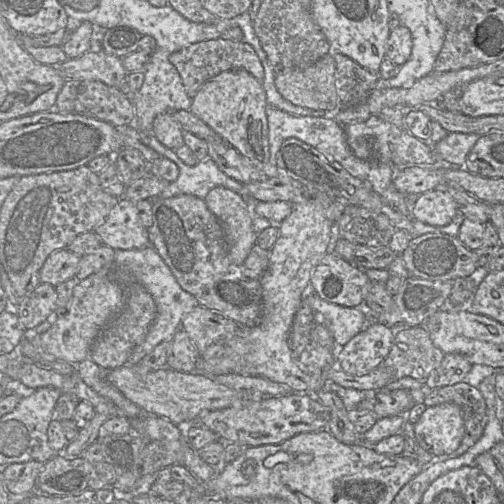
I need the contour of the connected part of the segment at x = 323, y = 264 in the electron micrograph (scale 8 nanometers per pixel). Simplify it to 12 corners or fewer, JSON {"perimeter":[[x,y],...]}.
{"perimeter":[[329,251],[312,271],[322,300],[363,305],[361,268]]}

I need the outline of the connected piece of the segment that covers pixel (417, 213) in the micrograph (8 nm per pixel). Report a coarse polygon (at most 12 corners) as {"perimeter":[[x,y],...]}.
{"perimeter":[[442,189],[420,194],[412,218],[432,226],[449,224],[458,213]]}

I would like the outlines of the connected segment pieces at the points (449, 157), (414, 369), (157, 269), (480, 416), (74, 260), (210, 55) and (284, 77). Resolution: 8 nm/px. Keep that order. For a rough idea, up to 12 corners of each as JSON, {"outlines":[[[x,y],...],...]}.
{"outlines":[[[447,133],[433,147],[441,163],[464,167],[480,135]],[[425,326],[400,327],[382,365],[425,381],[443,357]],[[149,245],[115,250],[114,271],[140,283],[156,318],[125,365],[171,341],[198,302]],[[463,381],[429,391],[426,407],[457,405],[464,436],[451,458],[481,437],[487,423],[480,391]],[[67,248],[53,252],[40,269],[54,287],[74,278],[81,257]],[[218,38],[172,53],[191,99],[205,82],[243,68],[260,82],[260,59],[244,41]],[[333,53],[305,69],[283,70],[283,98],[338,110]]]}

